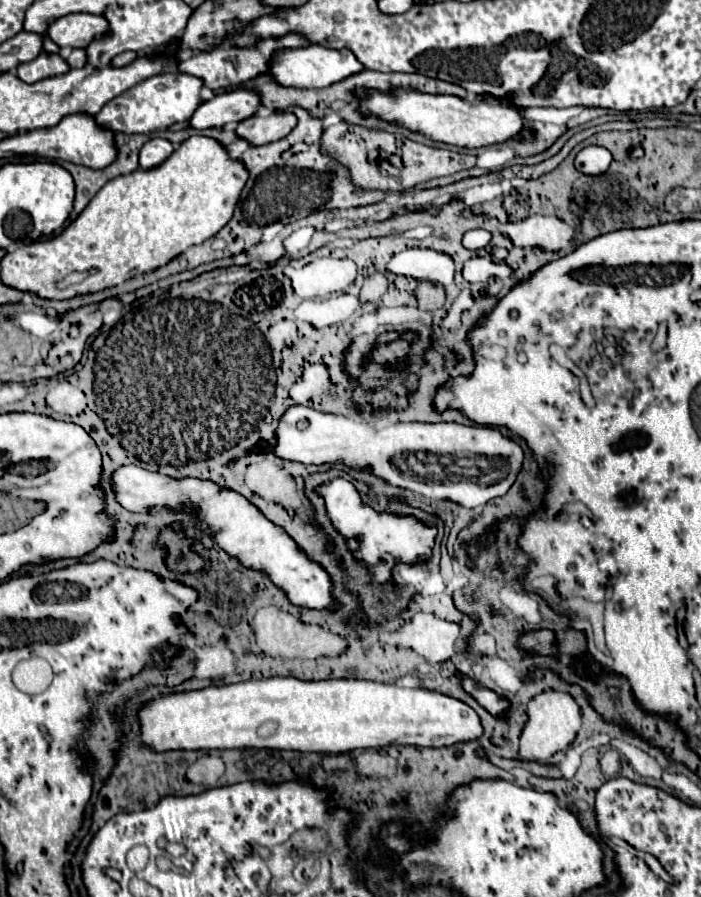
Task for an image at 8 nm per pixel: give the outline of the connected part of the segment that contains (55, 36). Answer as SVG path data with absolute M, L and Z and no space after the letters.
M71 13L53 21L47 35L59 47L85 49L97 35L105 35L105 31L109 31L109 23L105 23L103 15Z

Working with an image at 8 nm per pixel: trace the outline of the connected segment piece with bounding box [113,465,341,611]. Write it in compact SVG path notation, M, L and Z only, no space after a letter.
M125 465L113 475L113 489L117 501L137 513L147 513L153 507L169 509L173 513L187 513L191 519L197 519L203 535L211 535L215 543L247 569L263 571L275 587L285 591L285 597L305 609L327 609L337 611L341 605L333 595L331 575L317 563L311 561L303 549L285 533L283 527L269 521L253 503L249 503L241 493L223 489L209 479L193 477L169 477L157 471L147 471L143 467Z

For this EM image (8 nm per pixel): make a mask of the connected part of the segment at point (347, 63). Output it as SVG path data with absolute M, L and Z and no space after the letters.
M309 45L309 47L297 47L297 49L281 49L273 53L273 59L269 63L269 69L265 75L275 79L283 87L301 87L301 89L321 89L329 87L357 71L361 71L363 65L357 61L353 51L349 49L327 49L321 45Z

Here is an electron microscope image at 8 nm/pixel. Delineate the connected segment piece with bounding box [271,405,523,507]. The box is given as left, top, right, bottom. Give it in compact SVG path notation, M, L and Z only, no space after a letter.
M293 405L281 417L277 427L277 445L271 449L277 457L299 461L305 465L345 465L349 469L369 469L373 475L381 477L393 487L409 489L421 497L437 499L437 501L453 501L463 507L485 505L485 501L505 495L523 463L523 451L517 443L503 437L499 429L493 427L465 427L457 423L395 423L383 429L375 429L373 425L349 419L341 415L321 413L303 405Z

